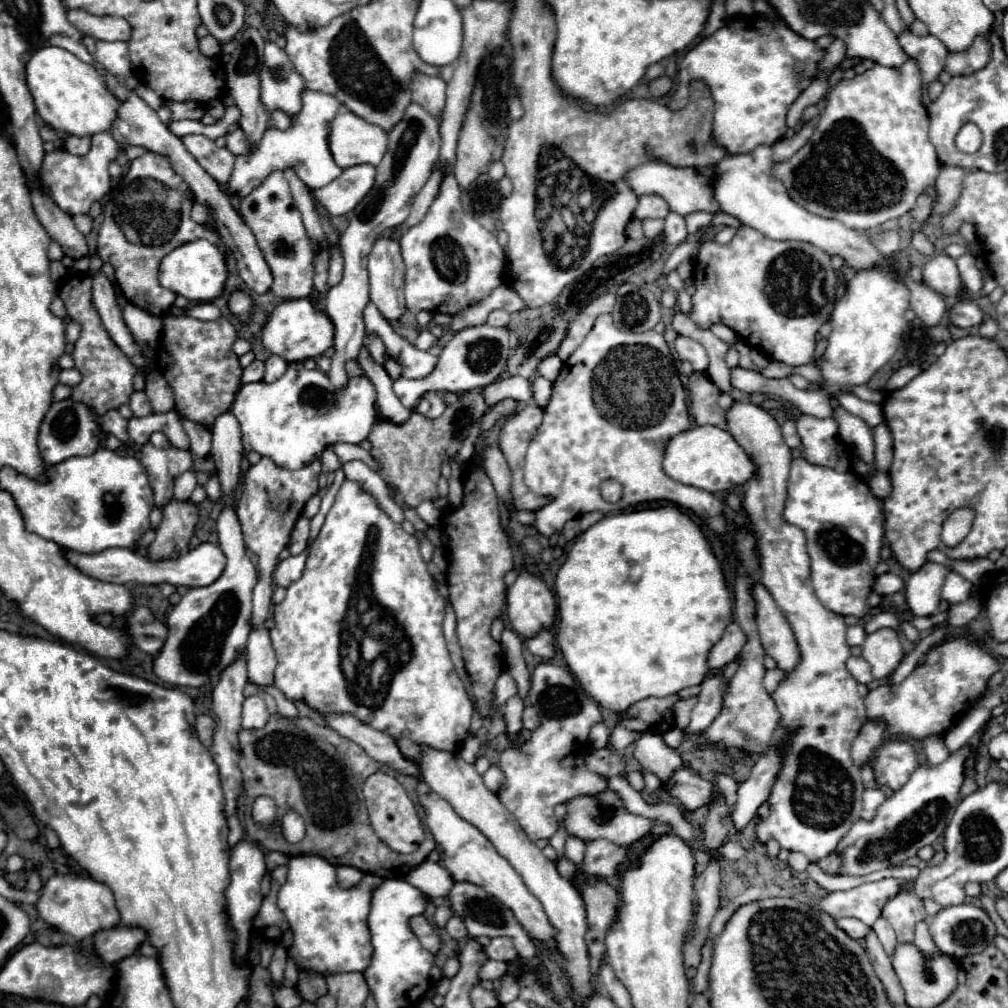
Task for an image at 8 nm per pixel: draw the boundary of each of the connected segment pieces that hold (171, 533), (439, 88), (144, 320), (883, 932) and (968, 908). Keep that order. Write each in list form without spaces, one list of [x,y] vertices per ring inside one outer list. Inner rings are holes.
[[[171,501],[163,507],[163,521],[157,529],[157,535],[153,543],[147,547],[149,559],[161,561],[161,559],[175,559],[181,555],[181,551],[187,549],[189,539],[195,531],[197,523],[197,505],[191,501]]]
[[[417,75],[411,83],[413,103],[421,105],[433,117],[439,117],[445,105],[445,81],[441,77]]]
[[[127,303],[127,307],[123,309],[123,319],[125,325],[129,327],[129,331],[133,333],[133,337],[145,345],[155,347],[159,341],[159,329],[161,329],[161,319],[139,309],[137,305]]]
[[[879,917],[879,919],[875,921],[873,929],[875,929],[875,933],[877,933],[879,941],[883,943],[885,951],[891,955],[891,953],[893,953],[893,949],[895,949],[895,945],[897,945],[897,939],[895,939],[895,931],[891,929],[891,925],[889,925],[889,923],[887,923],[883,917]]]
[[[969,903],[943,907],[935,917],[929,919],[929,933],[935,941],[935,945],[939,947],[939,951],[953,957],[953,959],[961,959],[965,955],[981,953],[989,943],[993,943],[993,939],[997,935],[995,925],[989,919],[989,915],[981,907],[975,907]]]

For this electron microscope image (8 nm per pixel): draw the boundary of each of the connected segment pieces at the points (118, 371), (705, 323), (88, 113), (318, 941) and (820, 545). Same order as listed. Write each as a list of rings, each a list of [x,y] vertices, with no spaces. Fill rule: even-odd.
[[[75,275],[73,279],[65,281],[59,287],[59,297],[65,303],[67,315],[81,325],[81,335],[75,341],[75,349],[73,349],[73,361],[75,361],[75,369],[81,373],[81,383],[71,389],[71,399],[87,405],[95,415],[103,415],[111,409],[125,405],[133,393],[133,375],[137,373],[137,367],[115,345],[107,329],[103,327],[101,317],[91,301],[91,277]]]
[[[741,225],[725,245],[715,239],[701,243],[693,261],[695,293],[691,295],[693,307],[689,319],[699,329],[723,323],[747,345],[767,353],[775,361],[791,367],[817,367],[815,333],[819,319],[829,319],[835,307],[835,281],[837,275],[831,267],[831,257],[815,245],[775,241]]]
[[[43,47],[33,53],[27,63],[27,85],[41,119],[55,131],[67,135],[93,137],[109,131],[117,119],[117,109],[121,107],[121,101],[109,91],[107,79],[93,65],[79,61],[59,47]]]
[[[317,855],[291,857],[287,867],[287,881],[279,889],[277,905],[293,931],[289,955],[293,955],[297,967],[319,973],[365,971],[373,955],[371,933],[367,927],[371,893],[383,879],[367,873],[355,889],[341,889],[337,885],[337,867]]]
[[[803,457],[793,459],[789,475],[789,495],[785,503],[785,519],[791,525],[803,529],[807,537],[807,551],[811,557],[811,581],[819,601],[837,615],[855,615],[859,619],[865,617],[869,613],[867,597],[875,581],[875,567],[879,563],[879,551],[883,543],[881,501],[869,491],[867,483],[851,471],[839,473],[835,469],[811,465]]]

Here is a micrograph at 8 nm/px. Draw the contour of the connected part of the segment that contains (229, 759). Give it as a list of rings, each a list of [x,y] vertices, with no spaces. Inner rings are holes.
[[[241,653],[221,675],[219,675],[219,683],[213,689],[213,713],[217,717],[217,731],[213,737],[213,745],[211,745],[211,755],[215,759],[215,763],[219,765],[219,773],[221,773],[221,785],[223,785],[223,793],[225,793],[225,813],[233,815],[237,809],[237,797],[241,793],[241,783],[243,783],[243,775],[237,767],[239,761],[239,731],[241,731],[241,707],[243,707],[243,687],[247,683],[247,655]]]

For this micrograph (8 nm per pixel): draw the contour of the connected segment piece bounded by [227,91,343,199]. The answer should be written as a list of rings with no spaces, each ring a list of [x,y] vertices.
[[[303,91],[303,109],[291,119],[291,127],[287,131],[269,127],[255,153],[237,157],[233,175],[227,183],[227,191],[243,199],[267,177],[267,173],[271,173],[271,169],[287,169],[287,167],[293,167],[299,179],[313,191],[329,185],[335,177],[343,173],[343,169],[335,165],[329,153],[329,145],[327,145],[327,133],[329,133],[327,125],[339,109],[341,105],[339,101],[335,101],[335,97],[319,93],[319,91]]]

